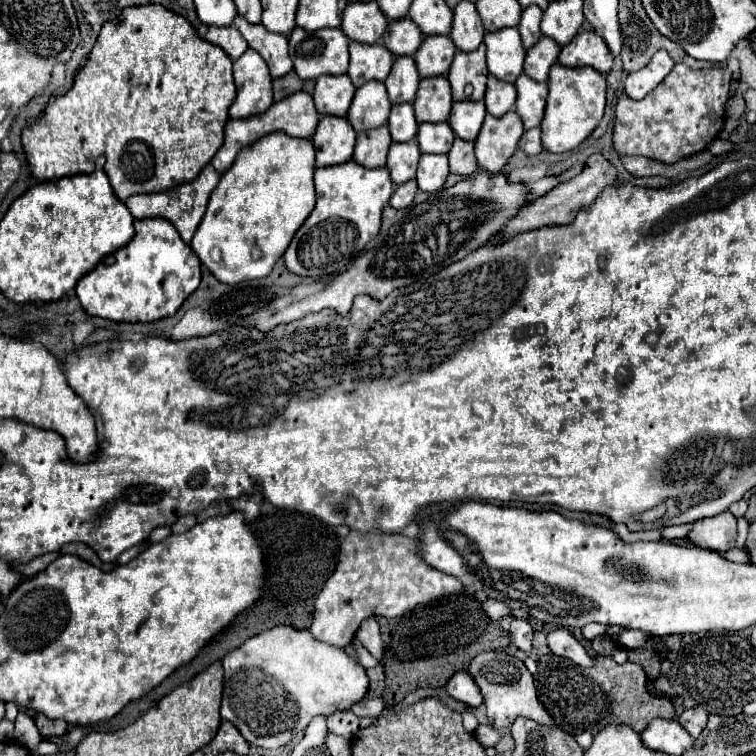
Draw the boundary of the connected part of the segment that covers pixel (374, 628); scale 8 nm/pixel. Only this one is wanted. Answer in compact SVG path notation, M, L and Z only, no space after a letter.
M364 619L356 639L364 643L364 647L372 653L372 656L380 661L384 655L384 648L382 648L382 639L380 639L380 627L376 623L376 619Z

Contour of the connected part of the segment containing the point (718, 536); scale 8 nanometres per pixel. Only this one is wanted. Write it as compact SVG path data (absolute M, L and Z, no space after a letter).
M724 511L720 515L694 521L692 531L684 539L688 539L692 545L726 553L736 547L736 537L736 517L730 511Z

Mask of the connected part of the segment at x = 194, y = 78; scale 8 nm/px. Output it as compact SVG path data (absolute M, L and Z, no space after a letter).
M144 5L144 7L128 7L124 9L124 13L120 13L120 17L116 17L114 21L108 21L102 25L102 31L94 43L92 53L88 55L88 61L84 67L80 67L74 75L74 83L72 87L62 93L62 95L52 95L44 107L44 111L40 113L40 117L32 123L28 123L22 129L22 149L30 167L30 173L36 181L56 181L62 177L70 177L70 175L80 175L80 173L94 173L96 169L96 159L104 157L104 173L110 179L110 187L114 191L114 195L120 201L126 201L132 195L138 193L160 193L164 189L172 189L178 187L182 183L194 181L198 177L198 173L204 169L204 165L210 163L210 159L216 155L216 151L222 147L224 141L224 125L228 121L228 107L232 105L236 97L236 86L232 81L232 61L230 57L216 45L200 39L196 35L196 31L192 29L190 21L168 11L162 5Z

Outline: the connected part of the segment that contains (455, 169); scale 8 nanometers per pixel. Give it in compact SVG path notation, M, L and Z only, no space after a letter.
M458 137L454 139L454 145L448 153L450 161L450 173L458 175L472 175L476 171L476 157L474 157L474 143L470 141L460 141Z

